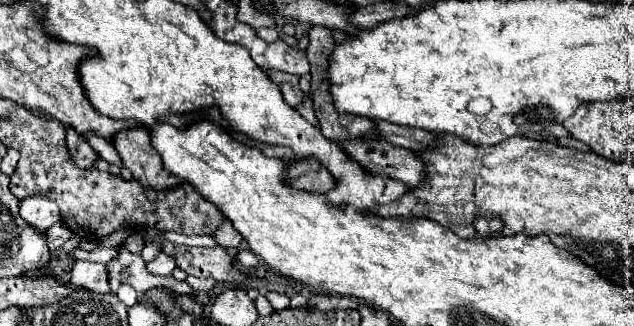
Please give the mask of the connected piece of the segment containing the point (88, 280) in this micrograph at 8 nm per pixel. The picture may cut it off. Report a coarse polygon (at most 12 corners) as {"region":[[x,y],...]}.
{"region":[[79,260],[71,272],[75,288],[109,294],[107,266]]}

